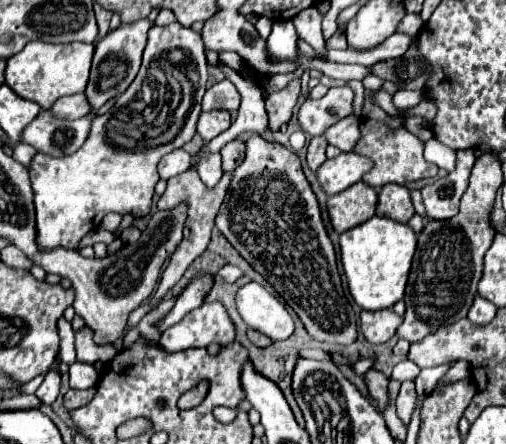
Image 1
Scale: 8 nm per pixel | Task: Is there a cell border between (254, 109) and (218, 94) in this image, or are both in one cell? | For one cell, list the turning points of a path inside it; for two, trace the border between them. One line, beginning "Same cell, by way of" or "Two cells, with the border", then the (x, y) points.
Two cells, with the border (224, 78), (230, 80), (230, 82), (234, 84), (234, 86), (238, 89), (238, 92), (240, 93), (241, 104), (240, 108), (238, 108), (238, 111)

